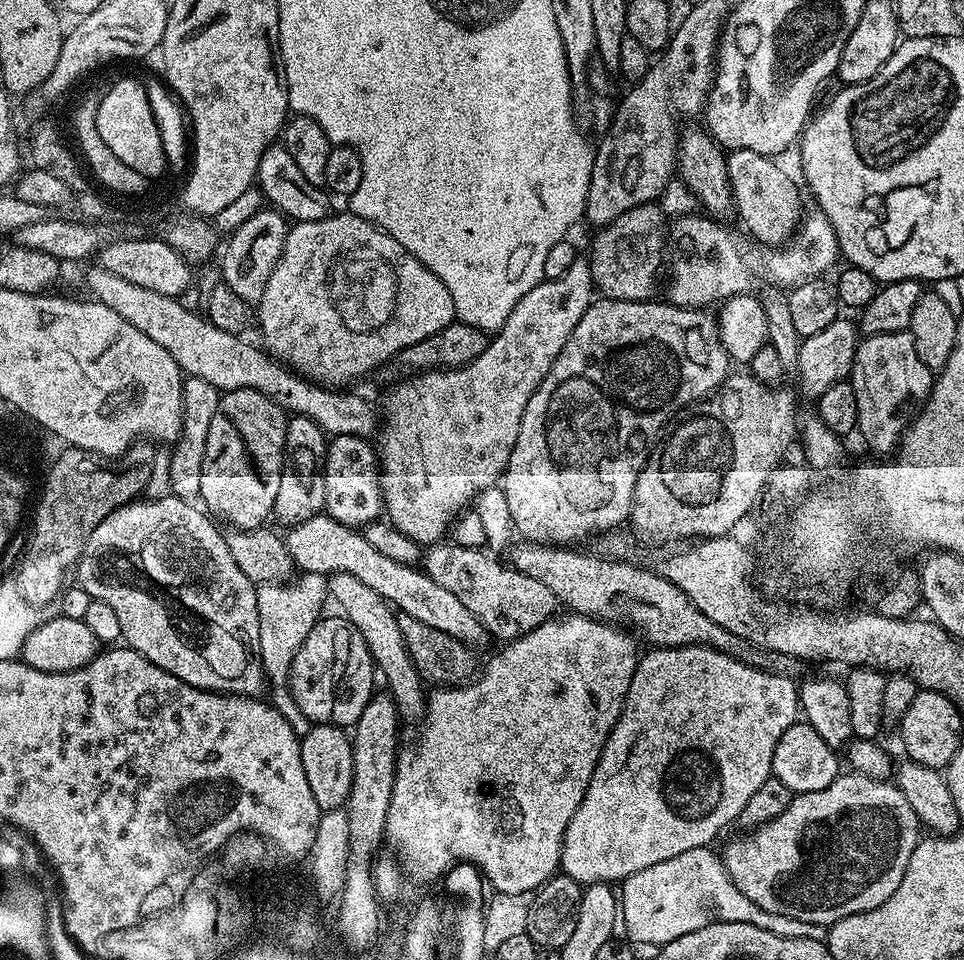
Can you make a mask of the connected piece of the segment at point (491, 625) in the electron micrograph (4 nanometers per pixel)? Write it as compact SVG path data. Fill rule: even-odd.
M437 542L425 551L422 566L438 586L457 595L458 600L483 622L491 637L494 635L507 642L532 632L542 622L551 619L560 603L544 582L524 575L512 566L504 566L493 556L485 549L464 547L455 542Z

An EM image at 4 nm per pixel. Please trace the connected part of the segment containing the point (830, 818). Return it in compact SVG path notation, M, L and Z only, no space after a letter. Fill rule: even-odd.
M849 771L847 774L837 776L834 782L830 782L830 786L826 786L826 790L793 795L790 806L786 806L786 810L782 810L782 814L778 818L774 818L769 824L764 824L754 831L743 834L742 838L730 841L724 852L722 851L724 866L742 894L746 895L746 898L750 898L750 902L754 902L754 906L762 906L762 910L770 910L770 914L786 914L786 918L798 918L798 922L814 922L831 926L834 922L838 922L850 914L869 912L882 906L882 902L886 902L886 898L890 898L890 894L894 894L894 890L898 890L908 869L910 854L914 854L917 844L922 839L922 825L918 814L906 800L906 794L897 788L895 783L888 780L875 780L869 776L862 776L858 772Z

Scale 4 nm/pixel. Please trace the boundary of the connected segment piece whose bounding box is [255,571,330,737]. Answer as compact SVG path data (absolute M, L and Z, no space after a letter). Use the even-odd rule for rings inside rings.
M303 571L297 577L295 584L260 584L256 587L255 597L258 605L258 642L257 652L263 662L264 675L269 685L278 691L272 698L273 707L276 707L289 722L291 729L302 737L311 728L311 721L302 714L289 689L294 655L302 646L310 630L323 617L326 602L329 601L328 576L317 572Z

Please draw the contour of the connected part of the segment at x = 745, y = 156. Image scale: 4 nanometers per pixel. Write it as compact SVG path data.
M733 148L727 153L728 182L732 187L735 215L740 215L744 228L764 246L780 246L800 227L802 207L796 184L776 165L770 156L754 154L754 150Z

